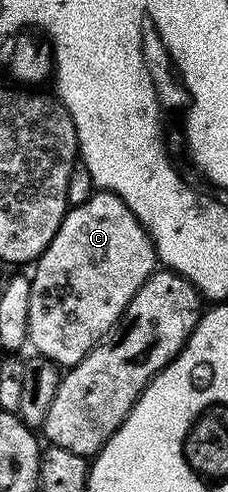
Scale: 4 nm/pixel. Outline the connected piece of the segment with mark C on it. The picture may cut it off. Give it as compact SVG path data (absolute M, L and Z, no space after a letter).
M95 190L84 205L67 210L56 237L52 237L52 245L33 264L32 298L28 301L29 346L59 368L75 367L117 328L132 297L158 266L154 240L136 213L112 192Z

